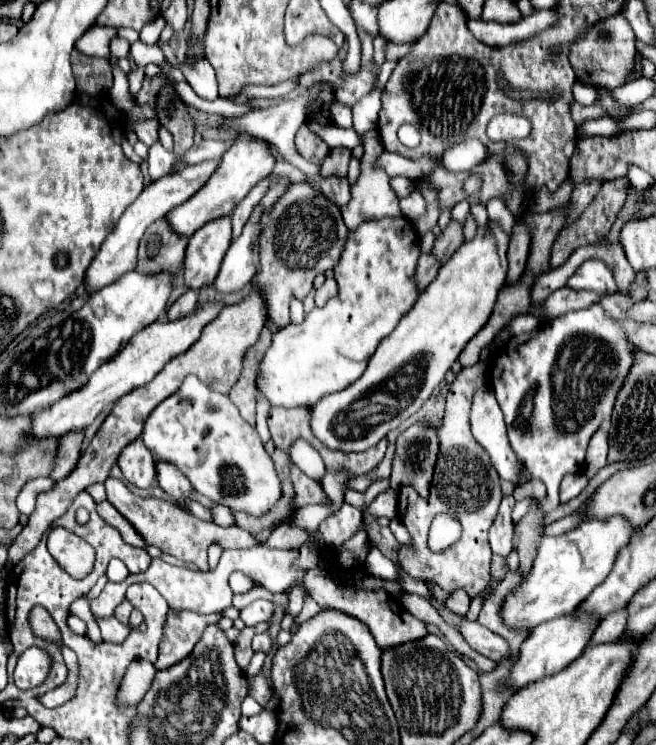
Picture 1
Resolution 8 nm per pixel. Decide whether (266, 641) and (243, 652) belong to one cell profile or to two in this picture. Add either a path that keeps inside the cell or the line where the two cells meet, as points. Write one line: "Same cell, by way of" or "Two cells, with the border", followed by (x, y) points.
Two cells, with the border (255, 653), (252, 648), (252, 640), (254, 639), (254, 636), (256, 636), (256, 634), (267, 633)

